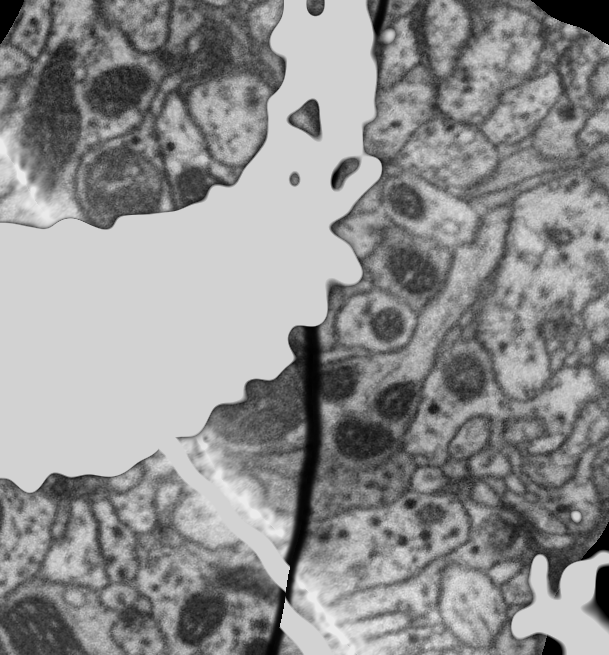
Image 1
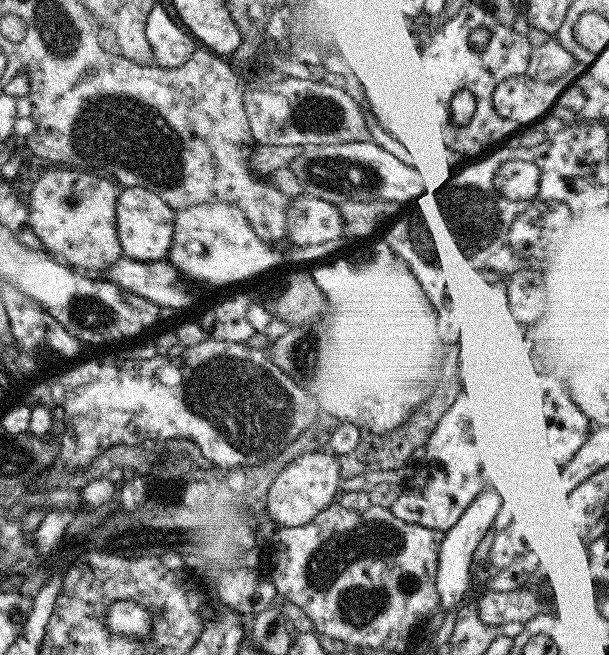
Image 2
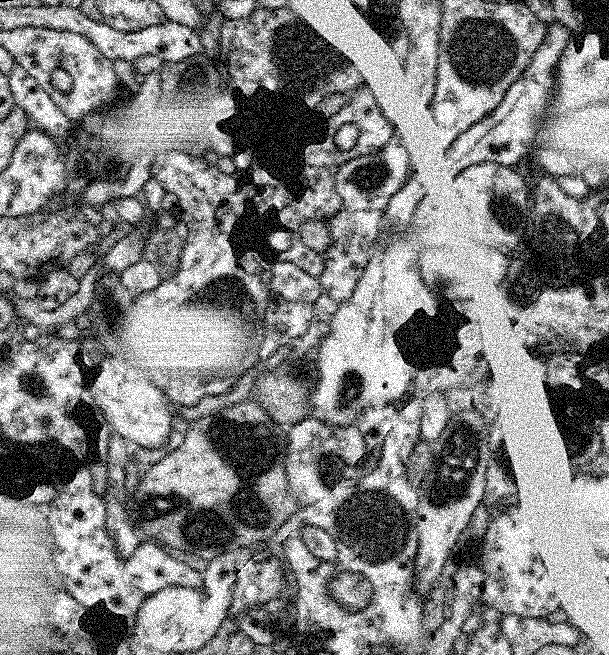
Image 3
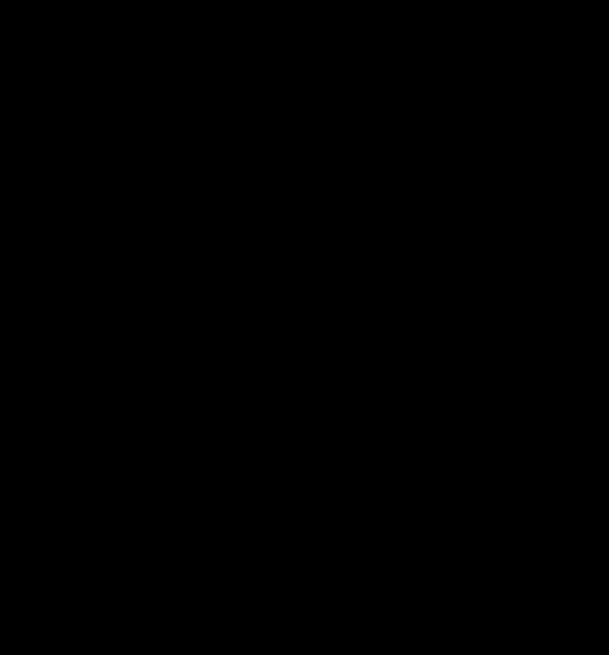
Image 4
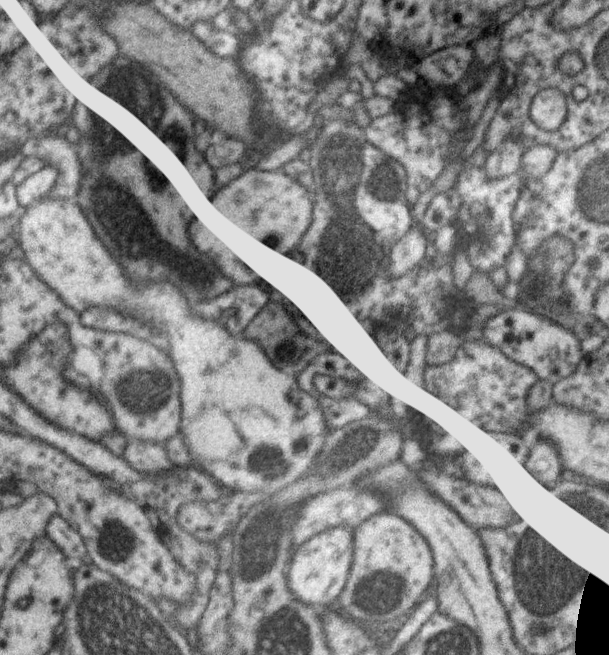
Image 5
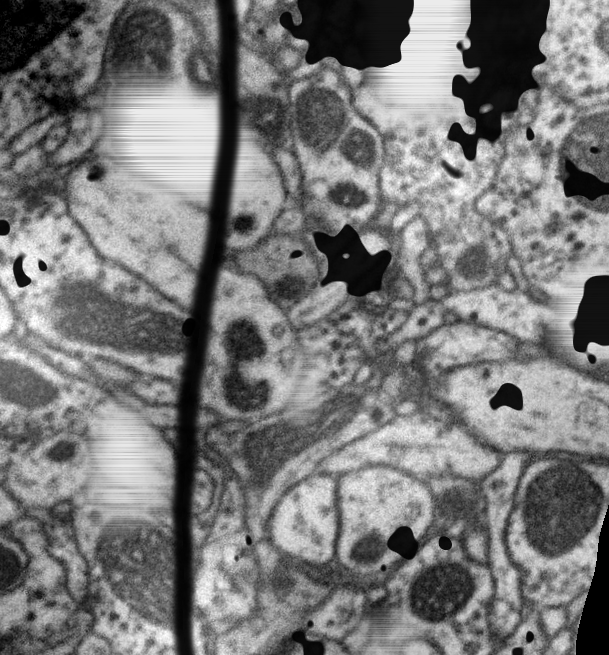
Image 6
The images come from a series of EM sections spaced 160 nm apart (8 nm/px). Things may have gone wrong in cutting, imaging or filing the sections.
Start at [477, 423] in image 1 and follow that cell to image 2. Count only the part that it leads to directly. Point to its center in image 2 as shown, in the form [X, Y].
[527, 301]

